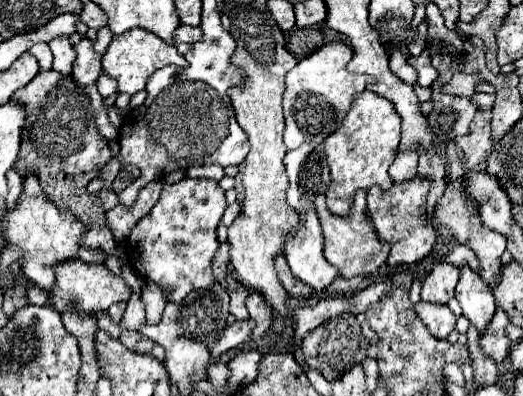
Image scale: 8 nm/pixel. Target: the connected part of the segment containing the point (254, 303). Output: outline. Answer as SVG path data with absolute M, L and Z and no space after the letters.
M251 291L247 297L247 309L251 319L257 323L253 331L253 339L259 339L273 323L273 309L265 303L265 297L261 297L261 293L255 293L255 291Z

